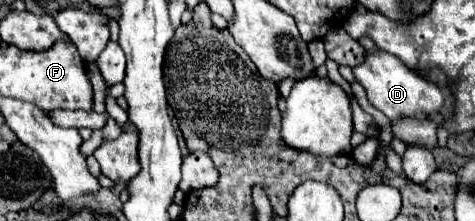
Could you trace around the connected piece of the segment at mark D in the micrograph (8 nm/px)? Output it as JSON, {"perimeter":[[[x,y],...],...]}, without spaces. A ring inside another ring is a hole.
{"perimeter":[[[376,52],[376,54],[366,54],[366,60],[354,68],[356,80],[364,86],[368,100],[374,108],[384,112],[390,120],[396,118],[406,118],[414,114],[438,114],[444,106],[444,94],[442,90],[428,82],[426,78],[420,78],[416,72],[410,72],[404,62],[388,52]]]}

